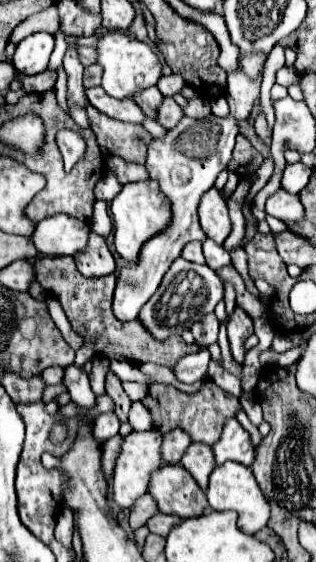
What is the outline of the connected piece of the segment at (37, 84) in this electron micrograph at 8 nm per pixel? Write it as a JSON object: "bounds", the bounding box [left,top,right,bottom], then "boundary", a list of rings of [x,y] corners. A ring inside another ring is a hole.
{"bounds":[17,70,57,94],"boundary":[[[45,70],[37,76],[27,76],[27,74],[19,74],[17,78],[21,82],[21,88],[29,94],[29,92],[47,92],[53,90],[55,80],[57,80],[57,72],[55,70]]]}

